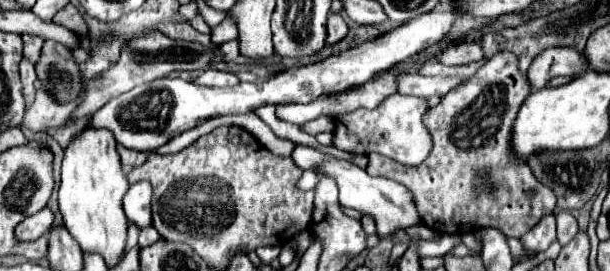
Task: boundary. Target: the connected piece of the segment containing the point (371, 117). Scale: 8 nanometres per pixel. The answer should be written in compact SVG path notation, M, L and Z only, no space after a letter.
M393 95L383 101L383 107L375 111L353 111L347 119L339 119L333 134L333 145L347 153L369 155L381 153L403 165L419 165L431 151L431 135L423 127L423 115L427 113L427 101L407 95Z

